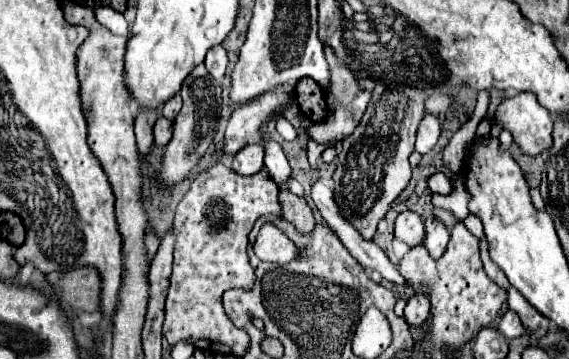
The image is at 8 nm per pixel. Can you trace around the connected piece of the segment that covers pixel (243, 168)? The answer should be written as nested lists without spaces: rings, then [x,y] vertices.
[[[260,144],[244,146],[232,160],[232,170],[242,176],[256,174],[262,166],[264,166],[264,148]]]

